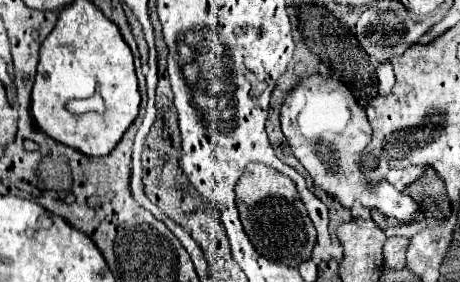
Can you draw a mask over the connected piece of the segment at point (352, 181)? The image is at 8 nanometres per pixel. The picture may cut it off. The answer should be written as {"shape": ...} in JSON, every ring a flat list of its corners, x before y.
{"shape":[[322,74,302,78,286,96,280,108,280,126,292,148,292,154,308,170,314,186,336,198,344,208,352,208,354,202,364,208,376,208,384,216,398,218,400,222,412,222,420,204,404,192,394,190,384,182,384,192,368,192,370,186,360,170,360,154,372,140,372,126,368,116,356,104,356,96,338,80]]}

